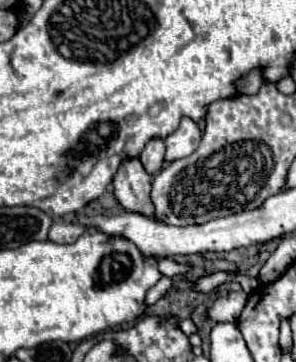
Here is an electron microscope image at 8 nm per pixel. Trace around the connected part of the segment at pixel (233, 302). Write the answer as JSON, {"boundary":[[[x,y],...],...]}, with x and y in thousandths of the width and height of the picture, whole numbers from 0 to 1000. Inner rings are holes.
{"boundary":[[[821,801],[774,807],[760,818],[740,818],[713,840],[693,873],[726,890],[794,890],[794,878],[807,878],[807,867],[821,862],[828,840],[834,840],[834,812]]]}

